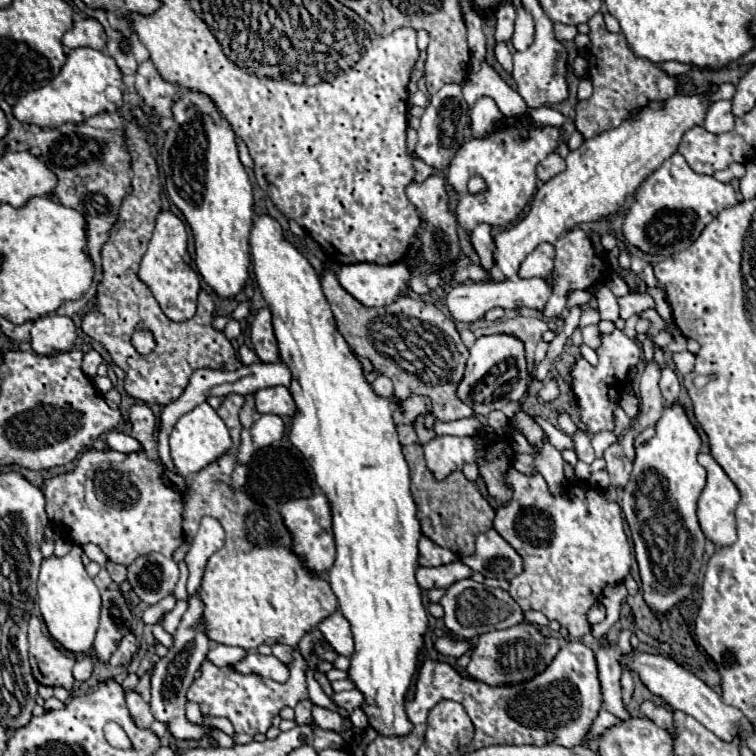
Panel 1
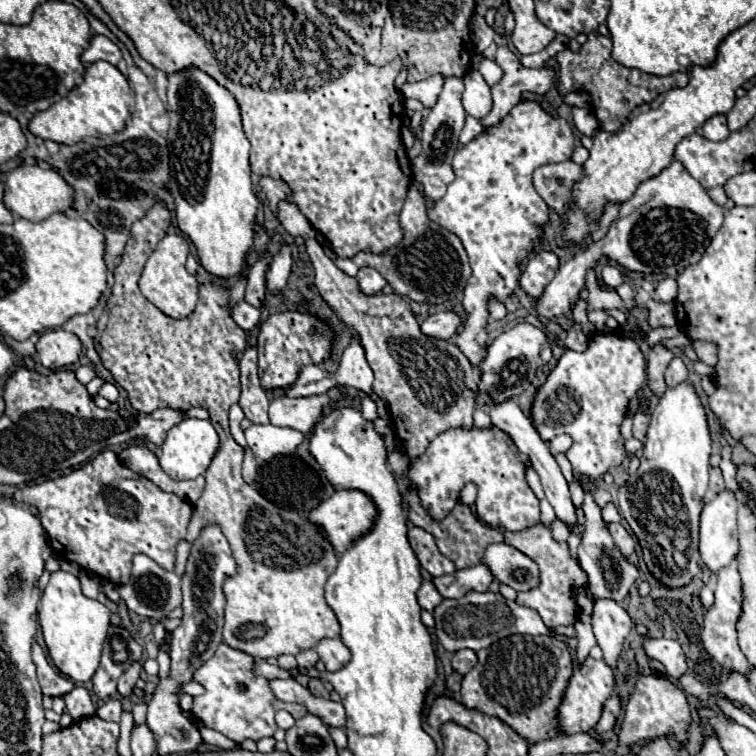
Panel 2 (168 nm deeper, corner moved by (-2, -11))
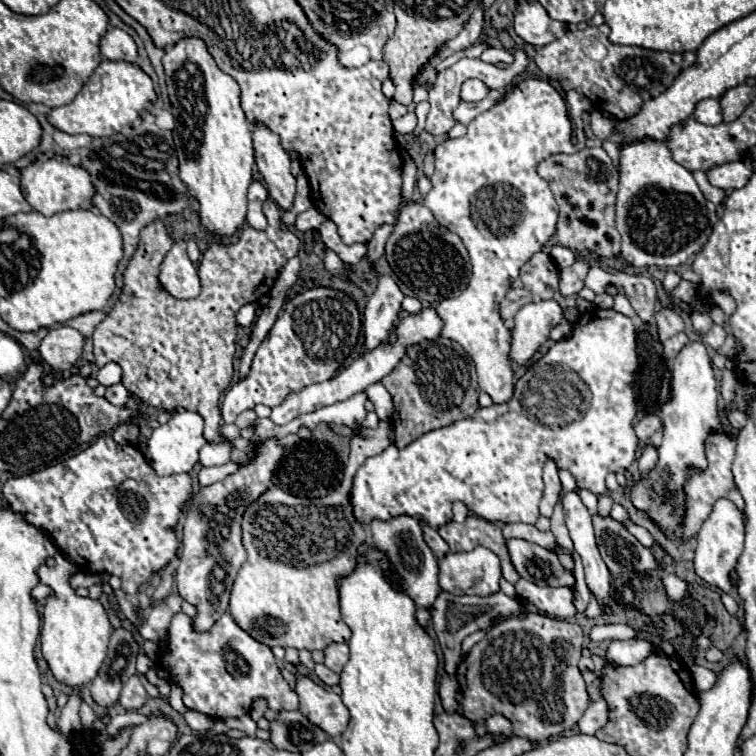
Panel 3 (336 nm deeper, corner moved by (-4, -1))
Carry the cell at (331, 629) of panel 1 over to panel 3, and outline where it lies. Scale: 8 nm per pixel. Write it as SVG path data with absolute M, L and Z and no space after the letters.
M333 643L325 649L325 665L335 671L341 673L341 669L345 667L345 663L349 661L349 647L347 643Z

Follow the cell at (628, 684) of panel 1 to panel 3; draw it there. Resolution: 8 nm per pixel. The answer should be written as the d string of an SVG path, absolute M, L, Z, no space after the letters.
M597 699L597 701L589 703L589 707L585 709L577 727L585 735L595 735L605 723L607 723L607 703L603 699Z

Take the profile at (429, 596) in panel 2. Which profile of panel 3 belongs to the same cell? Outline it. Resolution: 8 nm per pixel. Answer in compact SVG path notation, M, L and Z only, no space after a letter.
M411 515L391 517L387 521L373 519L371 525L369 525L369 529L371 529L373 547L385 553L385 557L393 565L393 573L399 575L399 581L395 581L391 577L387 577L387 581L391 585L399 587L403 593L407 593L415 601L417 607L431 609L437 593L441 591L439 589L439 583L437 583L437 557L429 549L429 545L425 543L419 521L415 517L411 517Z

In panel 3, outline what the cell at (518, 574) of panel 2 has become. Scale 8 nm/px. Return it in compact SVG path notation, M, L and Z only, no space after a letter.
M509 539L509 557L517 573L541 587L569 587L575 585L575 575L571 569L565 569L555 551L539 547L523 539Z

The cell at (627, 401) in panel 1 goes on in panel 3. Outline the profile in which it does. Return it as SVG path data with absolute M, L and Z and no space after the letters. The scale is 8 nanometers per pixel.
M645 415L639 423L637 423L637 427L635 427L635 433L637 433L637 437L641 439L641 441L647 441L655 431L659 431L661 429L661 419L657 417L657 415Z

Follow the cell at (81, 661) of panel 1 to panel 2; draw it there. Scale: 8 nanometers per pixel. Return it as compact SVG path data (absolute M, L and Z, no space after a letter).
M77 683L75 689L69 695L65 695L65 703L67 703L67 711L71 713L71 717L75 721L89 717L89 715L95 715L95 707L91 703L89 691L81 683Z

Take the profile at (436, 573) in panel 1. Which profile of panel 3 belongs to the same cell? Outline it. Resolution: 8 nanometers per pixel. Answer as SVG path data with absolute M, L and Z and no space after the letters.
M487 547L465 553L447 553L439 559L439 585L451 595L487 597L499 591L499 557Z

